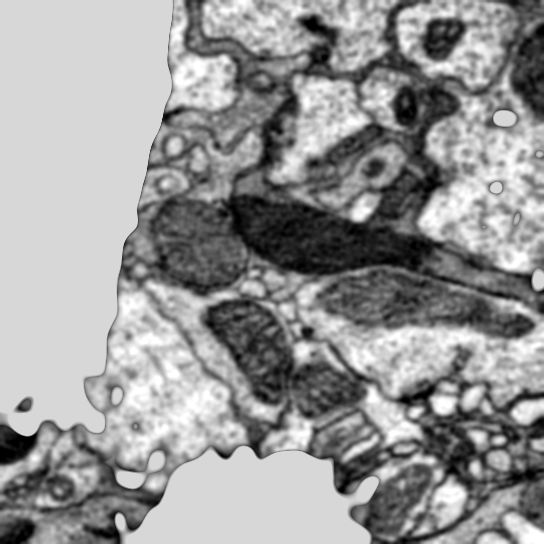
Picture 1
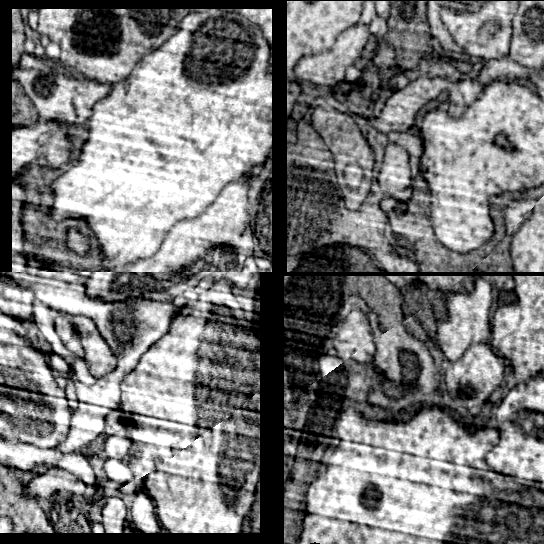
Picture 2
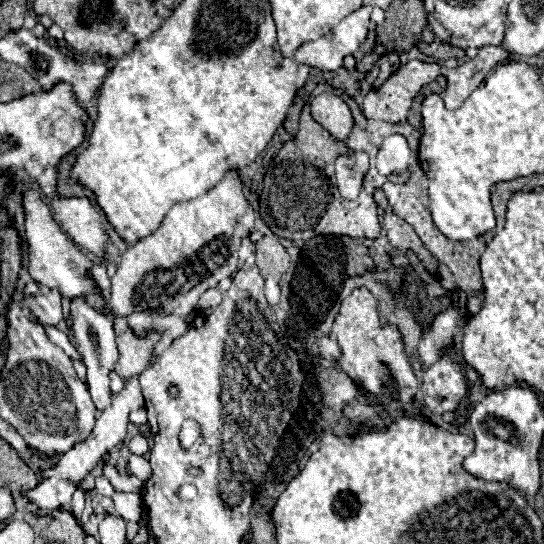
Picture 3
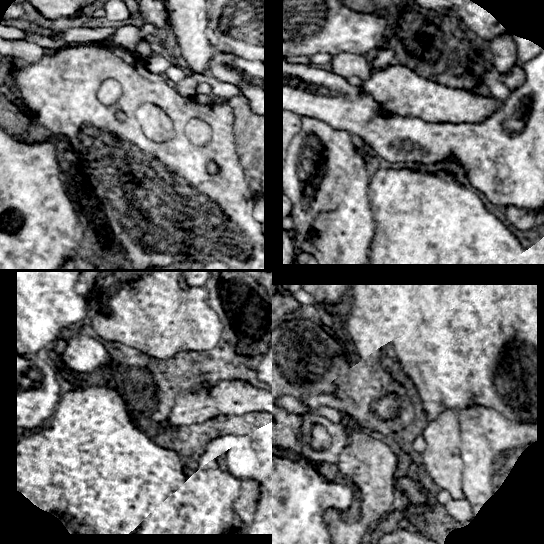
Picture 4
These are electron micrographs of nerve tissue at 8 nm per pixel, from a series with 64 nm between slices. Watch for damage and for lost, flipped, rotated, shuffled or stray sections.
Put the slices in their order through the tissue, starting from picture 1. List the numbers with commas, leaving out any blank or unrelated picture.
1, 2, 3, 4

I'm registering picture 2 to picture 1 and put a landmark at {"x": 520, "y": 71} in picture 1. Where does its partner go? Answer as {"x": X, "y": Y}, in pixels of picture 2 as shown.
{"x": 508, "y": 503}

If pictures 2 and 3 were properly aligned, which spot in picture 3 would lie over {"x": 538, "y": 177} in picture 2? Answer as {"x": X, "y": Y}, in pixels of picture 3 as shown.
{"x": 537, "y": 166}

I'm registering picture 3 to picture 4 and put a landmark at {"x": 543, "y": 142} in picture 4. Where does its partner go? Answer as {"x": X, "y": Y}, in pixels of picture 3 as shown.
{"x": 16, "y": 106}

